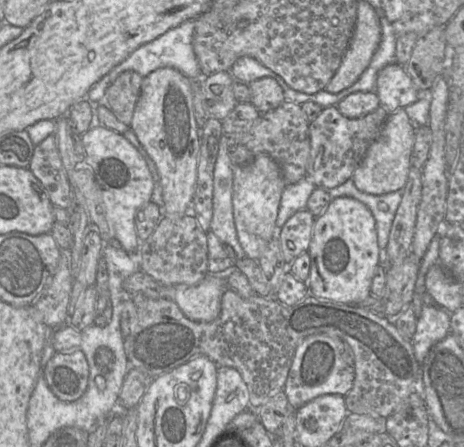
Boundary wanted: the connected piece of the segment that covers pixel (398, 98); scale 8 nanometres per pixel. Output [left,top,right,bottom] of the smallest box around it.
[375,63,422,113]

